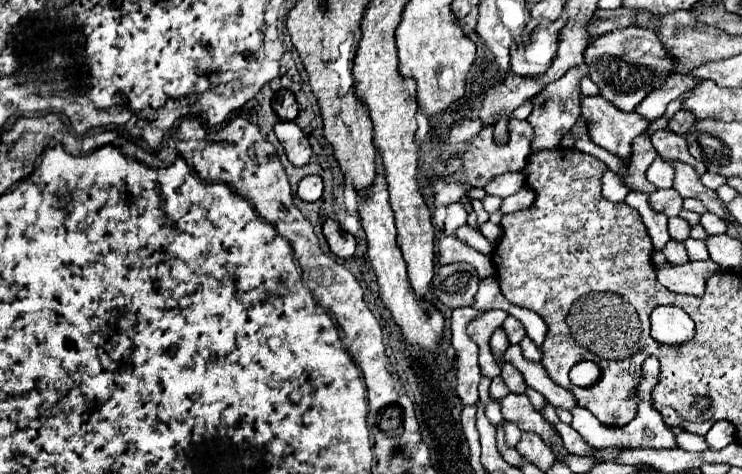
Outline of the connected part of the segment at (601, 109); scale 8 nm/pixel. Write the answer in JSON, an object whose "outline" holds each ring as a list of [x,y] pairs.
{"outline":[[[600,94],[582,96],[582,116],[588,120],[588,134],[592,142],[608,152],[626,158],[632,152],[632,140],[644,134],[653,121],[640,118],[640,114],[624,114],[610,102],[604,102]]]}

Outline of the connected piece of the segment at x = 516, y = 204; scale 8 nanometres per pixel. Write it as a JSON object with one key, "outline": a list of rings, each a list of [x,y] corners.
{"outline":[[[528,186],[520,188],[516,194],[508,196],[502,200],[502,206],[500,206],[500,212],[502,214],[510,214],[510,212],[518,212],[518,210],[524,210],[528,206],[532,206],[534,202],[534,190],[530,190]]]}

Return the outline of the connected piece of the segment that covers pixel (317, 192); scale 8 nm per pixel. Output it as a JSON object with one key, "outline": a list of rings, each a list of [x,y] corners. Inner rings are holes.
{"outline":[[[306,176],[300,180],[298,196],[306,202],[316,202],[322,196],[322,190],[324,190],[324,184],[320,176]]]}

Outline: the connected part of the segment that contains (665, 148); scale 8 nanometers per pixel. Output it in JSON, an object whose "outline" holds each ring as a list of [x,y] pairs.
{"outline":[[[656,130],[652,134],[652,146],[656,148],[656,152],[664,158],[664,160],[672,160],[672,162],[684,162],[690,164],[700,176],[706,172],[706,166],[702,162],[698,162],[696,158],[692,158],[692,154],[688,152],[688,142],[684,136],[672,132],[672,130]]]}

